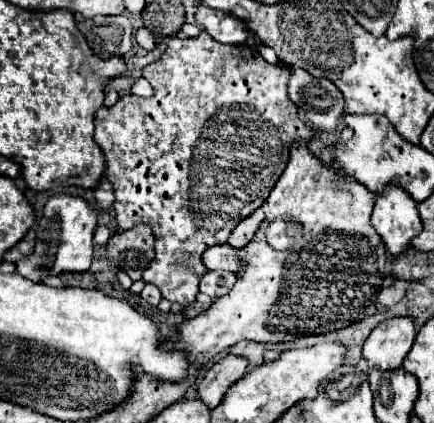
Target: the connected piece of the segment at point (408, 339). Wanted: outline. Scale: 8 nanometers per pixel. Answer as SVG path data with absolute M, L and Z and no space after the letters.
M410 316L390 318L378 324L364 342L364 358L372 368L394 370L410 352L416 338L416 326Z

